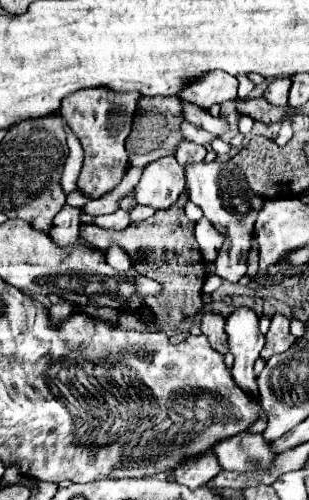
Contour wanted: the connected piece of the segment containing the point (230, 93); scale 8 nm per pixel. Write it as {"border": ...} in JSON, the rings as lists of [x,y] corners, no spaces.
{"border":[[[217,70],[217,72],[209,72],[209,76],[205,76],[205,80],[199,80],[197,84],[189,84],[189,88],[185,88],[185,92],[181,92],[181,100],[189,100],[205,110],[209,110],[213,104],[223,104],[227,100],[235,100],[237,98],[237,78]]]}

